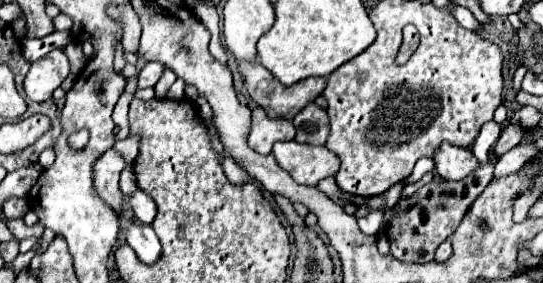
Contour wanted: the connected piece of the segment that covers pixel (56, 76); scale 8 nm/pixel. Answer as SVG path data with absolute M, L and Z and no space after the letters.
M56 48L48 52L44 58L36 60L28 70L24 78L26 96L36 102L44 102L52 98L52 92L64 82L68 72L70 72L70 66L64 50Z

